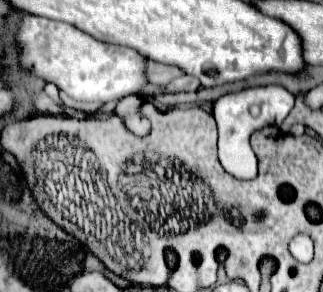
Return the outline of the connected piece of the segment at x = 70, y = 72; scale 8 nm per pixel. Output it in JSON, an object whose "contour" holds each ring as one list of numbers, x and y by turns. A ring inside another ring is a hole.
{"contour":[[24,16,16,28,18,62,24,72,46,84,54,84,78,102,114,102,130,94,140,94,148,84,144,54,128,46,100,42,94,36,70,26,66,22]]}

